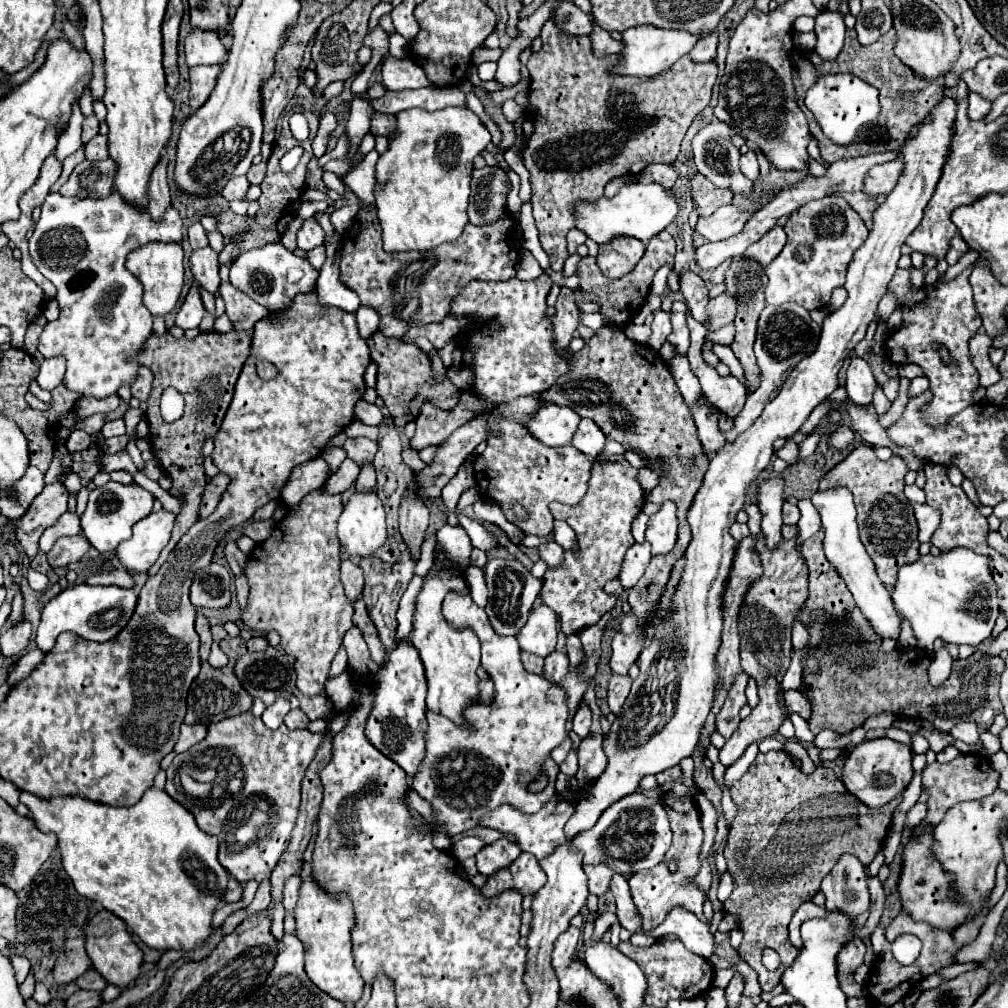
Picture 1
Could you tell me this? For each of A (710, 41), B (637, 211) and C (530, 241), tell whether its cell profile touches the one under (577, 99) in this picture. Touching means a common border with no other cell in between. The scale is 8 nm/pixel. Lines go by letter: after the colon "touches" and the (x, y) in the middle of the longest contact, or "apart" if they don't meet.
A: touches (699, 62)
B: touches (584, 199)
C: touches (538, 235)

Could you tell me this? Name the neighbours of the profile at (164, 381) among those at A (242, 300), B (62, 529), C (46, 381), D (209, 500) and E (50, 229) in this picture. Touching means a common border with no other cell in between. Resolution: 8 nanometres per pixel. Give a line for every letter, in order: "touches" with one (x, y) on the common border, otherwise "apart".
A: touches (243, 328)
B: apart
C: apart
D: touches (201, 501)
E: touches (142, 348)

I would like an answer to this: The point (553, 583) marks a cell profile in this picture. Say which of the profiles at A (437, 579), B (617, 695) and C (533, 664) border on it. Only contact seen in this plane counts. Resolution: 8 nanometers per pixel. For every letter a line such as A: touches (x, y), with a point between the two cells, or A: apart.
A: apart
B: apart
C: apart

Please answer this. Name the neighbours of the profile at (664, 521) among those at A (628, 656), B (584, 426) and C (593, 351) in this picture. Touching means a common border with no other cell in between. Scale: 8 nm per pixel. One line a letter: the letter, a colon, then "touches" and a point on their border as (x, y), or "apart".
A: apart
B: apart
C: touches (677, 528)

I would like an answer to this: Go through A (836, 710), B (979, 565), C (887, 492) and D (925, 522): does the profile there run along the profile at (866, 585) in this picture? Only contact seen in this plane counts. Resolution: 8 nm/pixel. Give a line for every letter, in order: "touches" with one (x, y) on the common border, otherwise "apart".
A: touches (869, 622)
B: touches (892, 601)
C: touches (859, 531)
D: apart

